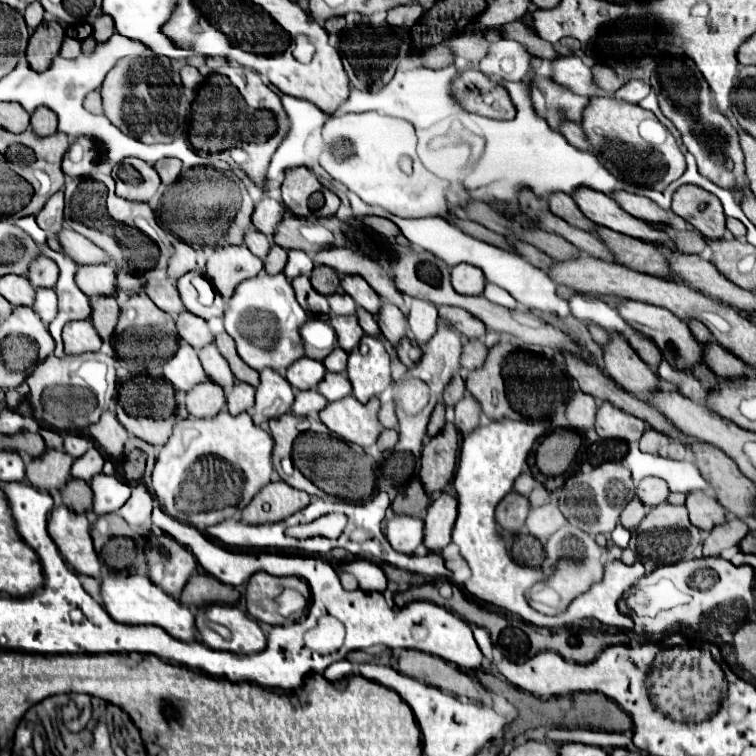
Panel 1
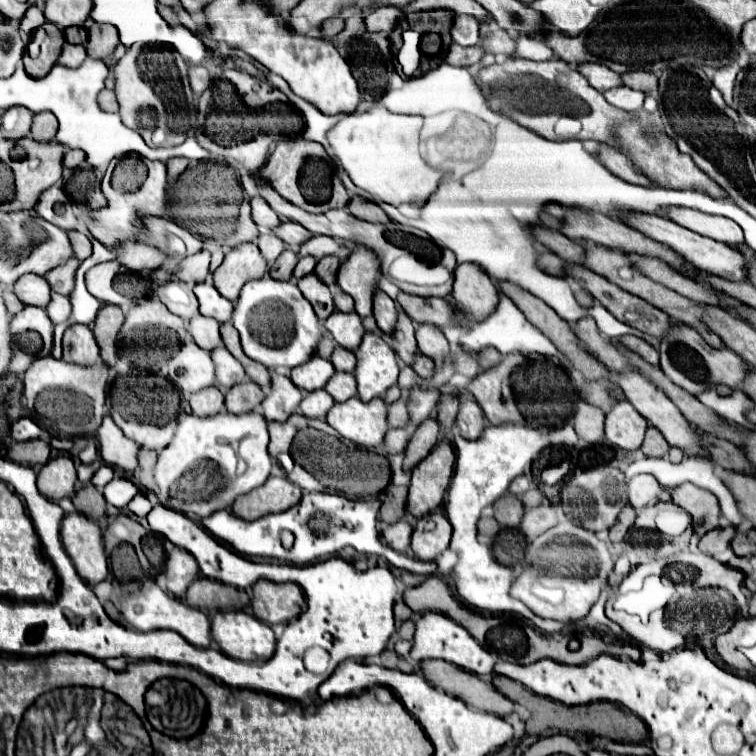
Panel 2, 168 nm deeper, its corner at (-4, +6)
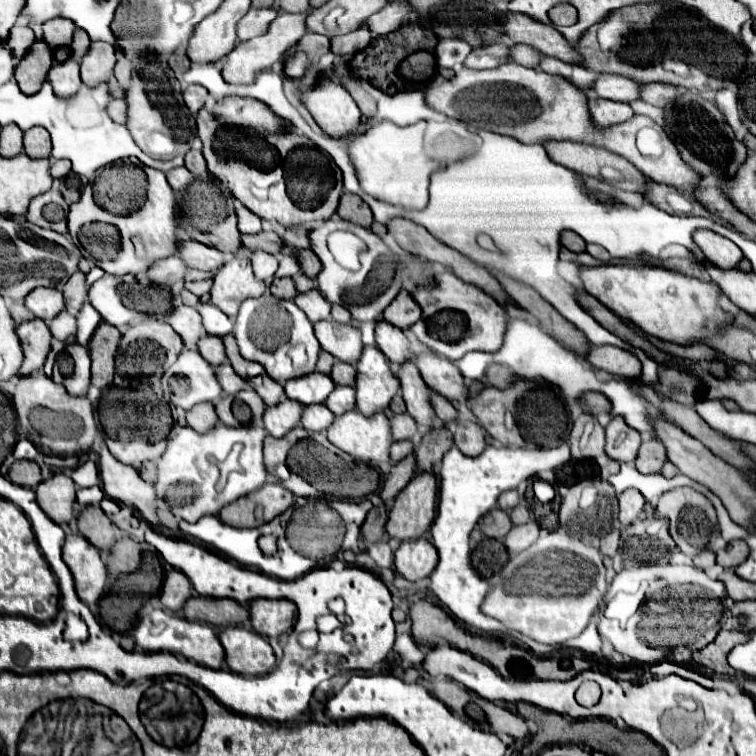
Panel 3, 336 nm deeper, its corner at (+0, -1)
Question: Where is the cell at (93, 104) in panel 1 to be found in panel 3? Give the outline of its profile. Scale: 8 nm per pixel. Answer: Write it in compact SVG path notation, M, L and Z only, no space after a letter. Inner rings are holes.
M118 98L118 100L112 100L108 104L108 114L114 122L118 124L126 124L126 116L128 116L128 104L124 98Z

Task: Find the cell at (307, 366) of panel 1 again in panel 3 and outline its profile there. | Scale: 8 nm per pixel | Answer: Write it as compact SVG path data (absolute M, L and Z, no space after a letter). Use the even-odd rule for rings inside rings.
M314 372L310 376L288 380L284 388L286 388L286 396L290 400L310 406L310 404L322 404L328 398L328 394L334 390L334 386L336 384L326 374Z

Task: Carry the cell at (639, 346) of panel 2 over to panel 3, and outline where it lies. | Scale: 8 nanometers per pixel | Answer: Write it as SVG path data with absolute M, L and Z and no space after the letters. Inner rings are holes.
M592 346L586 354L592 368L608 372L618 378L636 378L640 374L640 362L634 354L616 346Z

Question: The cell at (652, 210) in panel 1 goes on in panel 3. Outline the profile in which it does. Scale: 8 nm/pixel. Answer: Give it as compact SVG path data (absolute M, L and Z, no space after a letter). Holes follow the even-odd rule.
M698 230L694 234L694 242L702 248L706 260L710 264L716 264L716 268L738 268L738 262L742 260L740 248L730 242L724 236L718 236L716 232L710 230Z

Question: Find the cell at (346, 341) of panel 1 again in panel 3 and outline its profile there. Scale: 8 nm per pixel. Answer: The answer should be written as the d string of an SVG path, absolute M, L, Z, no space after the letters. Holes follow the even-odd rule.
M324 320L314 324L314 334L320 346L330 352L334 358L356 366L360 360L360 352L364 348L360 330L350 324L336 324L334 320Z

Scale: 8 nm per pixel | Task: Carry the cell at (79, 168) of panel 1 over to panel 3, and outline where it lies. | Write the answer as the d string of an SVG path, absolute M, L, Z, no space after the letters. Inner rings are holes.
M50 160L50 174L52 178L64 178L70 172L70 162L68 160Z

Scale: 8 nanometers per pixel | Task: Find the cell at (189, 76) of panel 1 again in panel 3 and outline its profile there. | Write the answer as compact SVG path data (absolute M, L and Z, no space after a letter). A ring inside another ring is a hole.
M188 86L182 96L184 96L184 104L188 106L190 114L196 116L198 110L200 110L200 108L206 104L206 100L208 100L208 90L202 88L202 86Z

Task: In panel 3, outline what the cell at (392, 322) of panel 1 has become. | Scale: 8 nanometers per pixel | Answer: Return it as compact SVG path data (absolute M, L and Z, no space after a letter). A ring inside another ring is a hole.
M406 362L404 366L398 368L396 378L402 384L402 396L408 408L408 414L418 422L428 428L436 426L436 412L428 400L430 388L424 384L418 368L412 362Z

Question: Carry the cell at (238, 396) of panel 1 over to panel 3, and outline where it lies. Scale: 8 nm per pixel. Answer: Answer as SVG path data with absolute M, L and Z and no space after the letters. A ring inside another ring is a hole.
M224 396L218 404L216 404L216 414L218 418L226 424L226 426L242 426L234 414L232 414L232 402L234 402L234 396Z

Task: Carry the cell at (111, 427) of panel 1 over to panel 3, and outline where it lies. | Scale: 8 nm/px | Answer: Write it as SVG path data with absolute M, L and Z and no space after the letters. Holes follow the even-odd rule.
M104 444L100 450L100 476L102 489L108 498L134 508L152 526L160 524L156 516L154 486L146 484L132 466L118 462Z

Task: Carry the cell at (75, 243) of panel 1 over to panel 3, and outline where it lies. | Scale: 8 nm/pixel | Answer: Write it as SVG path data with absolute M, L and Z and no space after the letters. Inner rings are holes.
M170 256L170 258L158 260L156 264L150 266L148 278L150 278L152 284L168 286L168 284L174 284L174 282L184 280L186 272L188 272L188 266L184 264L184 260L178 258L178 256Z

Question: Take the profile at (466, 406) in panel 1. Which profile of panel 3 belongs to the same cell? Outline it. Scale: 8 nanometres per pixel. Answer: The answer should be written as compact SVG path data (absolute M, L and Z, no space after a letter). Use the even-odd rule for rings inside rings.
M458 420L454 432L454 444L466 456L480 456L480 452L484 452L486 448L482 426L470 420Z

